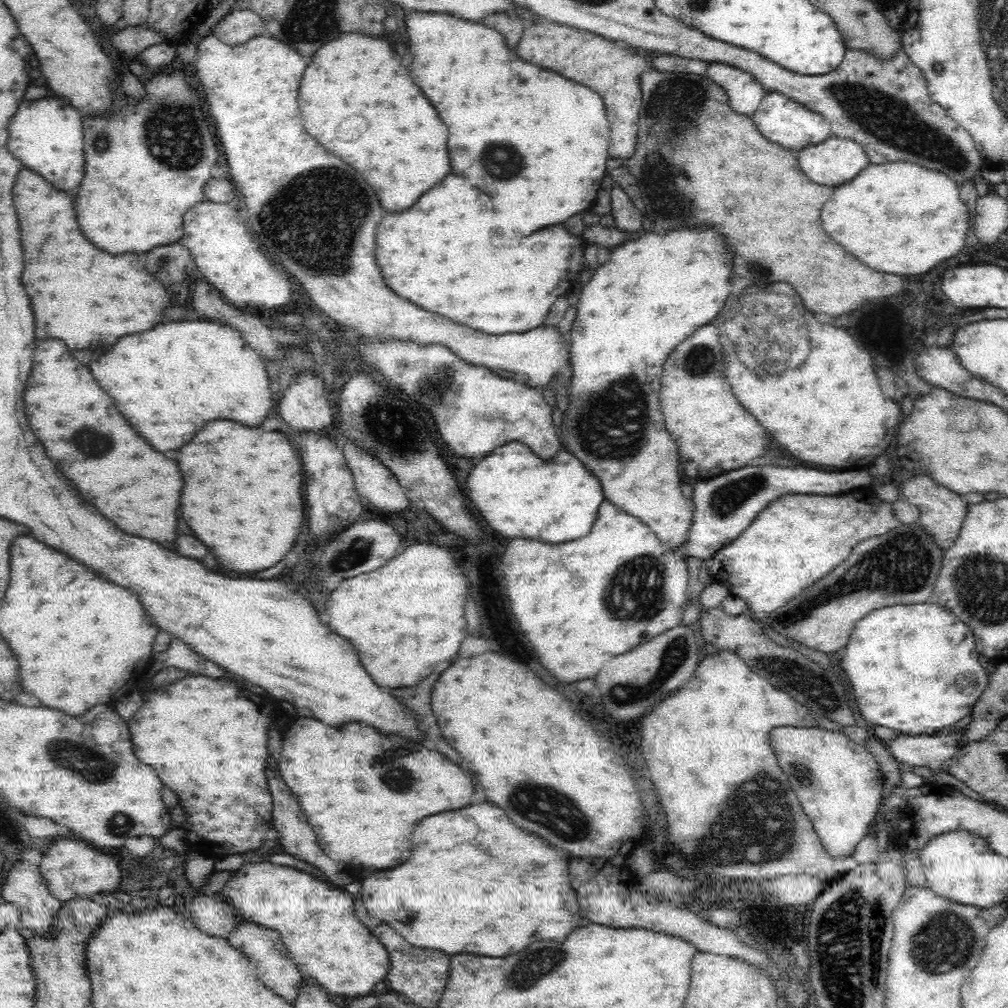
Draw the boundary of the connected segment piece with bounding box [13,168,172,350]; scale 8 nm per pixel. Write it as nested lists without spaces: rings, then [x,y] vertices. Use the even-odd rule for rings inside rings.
[[[22,168],[13,188],[13,203],[24,250],[21,283],[34,310],[36,338],[62,338],[68,350],[82,350],[98,344],[114,344],[124,334],[144,332],[162,322],[162,312],[172,304],[168,288],[146,272],[138,254],[112,256],[98,250],[80,232],[74,212],[74,198],[68,196],[68,191],[58,190],[41,174]]]

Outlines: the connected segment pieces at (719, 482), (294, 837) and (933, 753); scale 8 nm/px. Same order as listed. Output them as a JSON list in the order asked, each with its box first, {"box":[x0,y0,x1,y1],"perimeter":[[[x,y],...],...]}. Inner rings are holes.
[{"box":[685,465,870,561],"perimeter":[[[746,465],[736,470],[730,470],[706,480],[698,481],[694,486],[693,501],[696,509],[693,511],[693,521],[690,527],[685,553],[694,558],[702,558],[704,561],[712,558],[718,550],[730,544],[746,527],[764,510],[771,502],[785,494],[844,494],[860,488],[870,489],[870,473],[868,470],[858,472],[822,472],[812,468],[780,468],[780,466]]]},{"box":[268,772,344,886],"perimeter":[[[268,772],[268,784],[270,784],[270,792],[274,796],[274,810],[273,810],[273,828],[278,833],[277,840],[280,840],[284,853],[294,856],[296,860],[304,860],[308,864],[318,864],[318,870],[322,870],[326,874],[326,878],[330,878],[332,884],[336,886],[344,886],[344,882],[340,880],[340,872],[344,870],[344,864],[338,864],[334,862],[332,858],[328,858],[322,848],[318,846],[318,840],[316,840],[316,834],[314,830],[308,826],[302,810],[300,810],[300,804],[296,802],[294,794],[290,792],[290,788],[280,780],[280,774],[272,774]],[[308,848],[314,848],[314,850],[308,850]]]},{"box":[885,731,960,773],"perimeter":[[[960,731],[945,735],[902,735],[898,739],[885,742],[887,751],[898,763],[910,767],[928,767],[935,773],[945,772],[944,762],[958,752],[956,740]]]}]

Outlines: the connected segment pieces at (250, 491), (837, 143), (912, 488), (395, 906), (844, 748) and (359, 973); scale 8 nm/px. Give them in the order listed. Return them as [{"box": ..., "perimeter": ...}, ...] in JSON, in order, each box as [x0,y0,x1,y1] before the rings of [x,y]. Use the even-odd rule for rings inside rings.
[{"box":[178,420,304,572],"perimeter":[[[212,420],[180,448],[178,466],[184,476],[180,500],[182,516],[198,540],[202,540],[218,558],[222,568],[230,572],[260,572],[278,564],[292,550],[304,524],[304,498],[300,492],[302,466],[286,434],[248,428],[230,420]]]},{"box":[796,136,869,188],"perimeter":[[[834,136],[802,148],[796,156],[802,172],[812,182],[832,188],[852,180],[869,163],[862,145]]]},{"box":[902,474,968,550],"perimeter":[[[928,474],[912,476],[902,484],[902,499],[919,508],[919,523],[923,529],[934,537],[935,542],[942,550],[949,549],[958,538],[968,504],[954,492],[944,486],[938,486]]]},{"box":[362,802,583,958],"perimeter":[[[484,802],[484,804],[474,804],[474,806],[466,806],[462,810],[458,810],[458,816],[452,816],[450,812],[446,814],[434,814],[428,818],[422,818],[420,826],[414,830],[414,850],[412,856],[408,858],[408,862],[396,866],[394,870],[378,870],[372,876],[368,876],[362,882],[362,900],[368,908],[368,912],[372,916],[382,918],[390,928],[394,928],[398,934],[402,934],[412,946],[442,950],[447,955],[450,954],[482,954],[482,956],[492,956],[492,958],[500,958],[500,956],[510,956],[520,952],[522,948],[526,948],[530,942],[534,940],[556,940],[562,942],[580,922],[583,917],[580,914],[580,907],[576,902],[576,891],[570,886],[570,874],[568,874],[568,864],[564,862],[562,868],[562,854],[556,848],[544,846],[542,842],[538,842],[538,836],[524,832],[522,828],[518,828],[506,814],[502,808]]]},{"box":[772,727,885,860],"perimeter":[[[820,727],[776,728],[772,730],[772,746],[774,754],[778,754],[778,764],[788,776],[792,790],[798,796],[804,814],[812,821],[814,831],[826,852],[834,860],[852,857],[857,844],[873,826],[882,802],[882,785],[885,778],[874,756],[865,746],[850,740],[843,732]]]},{"box":[218,862,389,998],"perimeter":[[[248,862],[244,863],[241,868],[242,870],[240,870],[240,872],[242,872],[242,874],[238,872],[238,874],[234,874],[234,876],[230,876],[228,882],[226,882],[226,886],[223,886],[218,892],[218,897],[226,900],[236,912],[242,914],[244,918],[248,918],[250,922],[260,924],[260,926],[264,926],[264,928],[278,930],[280,936],[282,936],[282,940],[286,940],[286,948],[288,948],[290,958],[296,960],[296,962],[300,962],[300,964],[306,964],[306,968],[300,968],[300,970],[306,970],[308,976],[316,978],[318,984],[324,986],[327,992],[340,995],[345,994],[346,996],[350,996],[350,998],[362,997],[374,993],[372,988],[376,986],[376,982],[384,981],[386,972],[388,972],[389,957],[388,954],[386,954],[384,946],[380,948],[378,938],[374,938],[374,936],[368,932],[368,928],[356,920],[354,910],[352,910],[352,898],[350,898],[348,894],[344,894],[344,892],[340,892],[340,890],[332,892],[332,890],[326,888],[322,882],[318,882],[318,878],[314,878],[314,876],[310,876],[310,874],[306,874],[306,872],[300,872],[300,870],[294,870],[294,868],[284,868],[284,866],[274,866],[274,864],[270,864],[270,862],[256,862],[256,864],[250,864],[250,862]]]}]

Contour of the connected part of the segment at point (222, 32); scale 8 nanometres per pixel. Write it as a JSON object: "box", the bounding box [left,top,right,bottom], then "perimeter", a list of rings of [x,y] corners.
{"box":[210,8,268,46],"perimeter":[[[233,8],[210,28],[210,34],[218,37],[224,44],[236,46],[251,38],[268,35],[268,29],[261,16],[254,11]]]}

